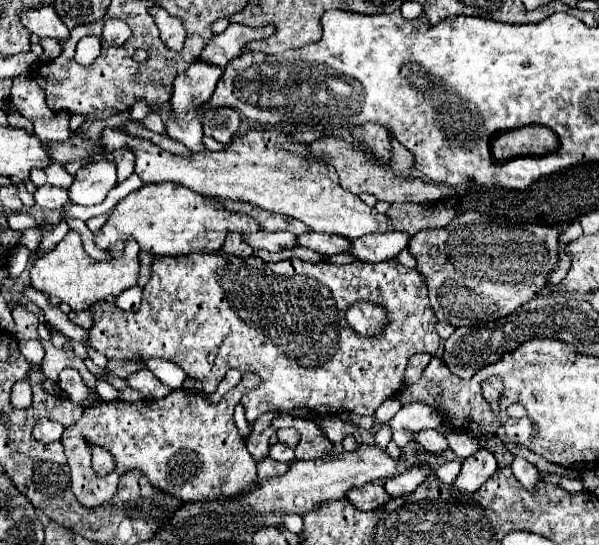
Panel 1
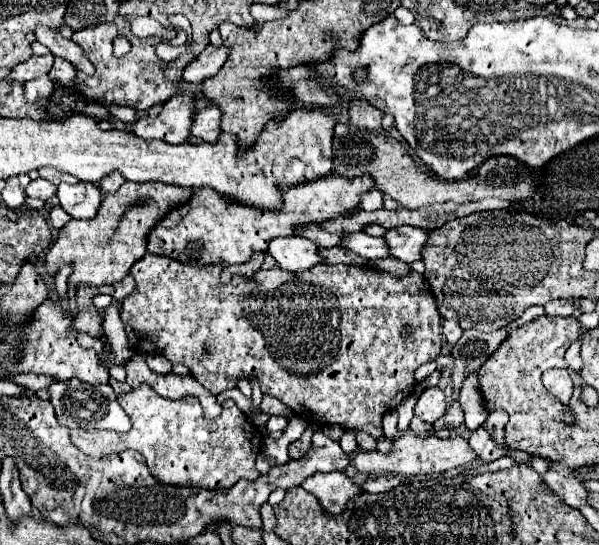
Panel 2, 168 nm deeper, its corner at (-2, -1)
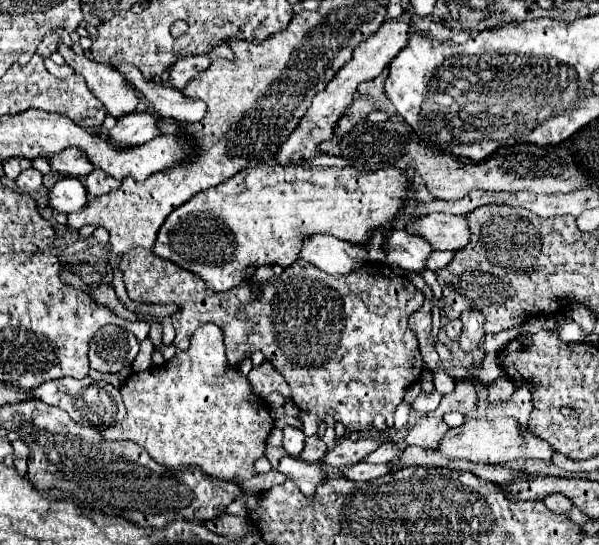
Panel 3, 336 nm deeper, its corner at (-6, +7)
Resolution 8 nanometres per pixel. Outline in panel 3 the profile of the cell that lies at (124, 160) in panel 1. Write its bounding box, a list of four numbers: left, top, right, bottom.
[85,170,121,196]

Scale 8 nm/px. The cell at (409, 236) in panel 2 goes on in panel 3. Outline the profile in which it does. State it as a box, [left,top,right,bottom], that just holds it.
[405,214,469,250]

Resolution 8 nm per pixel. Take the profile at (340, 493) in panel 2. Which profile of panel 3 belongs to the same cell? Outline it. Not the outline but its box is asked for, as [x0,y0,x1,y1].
[277,456,327,496]

